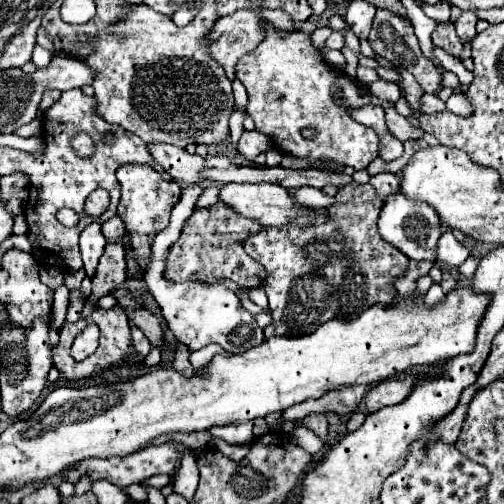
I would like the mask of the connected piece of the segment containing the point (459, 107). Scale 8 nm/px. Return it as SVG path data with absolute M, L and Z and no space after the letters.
M456 92L448 98L446 102L446 108L452 112L452 114L460 114L460 116L470 116L472 114L472 104L468 102L468 98L462 94L462 92Z

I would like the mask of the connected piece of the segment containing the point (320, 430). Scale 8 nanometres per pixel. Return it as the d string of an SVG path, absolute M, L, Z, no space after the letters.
M310 414L308 418L302 420L302 424L306 428L310 428L312 432L316 432L322 440L326 440L326 436L328 436L328 420L326 420L324 414Z

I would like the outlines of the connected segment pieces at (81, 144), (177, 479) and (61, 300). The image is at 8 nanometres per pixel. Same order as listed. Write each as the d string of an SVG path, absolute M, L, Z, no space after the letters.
M76 134L72 140L70 140L70 146L72 150L80 156L80 158L88 158L92 156L92 152L96 150L96 144L92 142L92 138L88 134Z
M184 450L182 462L180 462L178 472L174 474L172 486L174 486L174 492L182 494L184 498L194 496L196 486L198 486L198 466L196 466L196 458L194 458L192 450Z
M60 286L54 292L54 308L52 308L52 324L50 324L54 330L60 330L64 326L64 316L68 310L68 294L70 290L66 286Z

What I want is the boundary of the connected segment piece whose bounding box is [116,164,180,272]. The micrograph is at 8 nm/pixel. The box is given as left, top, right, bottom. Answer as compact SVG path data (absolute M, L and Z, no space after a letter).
M128 164L116 172L122 184L122 196L118 204L118 216L126 224L130 234L130 248L134 252L134 260L142 272L146 272L152 260L152 240L158 232L162 232L170 224L170 210L180 202L180 184L170 180L166 182L162 174L146 164Z

